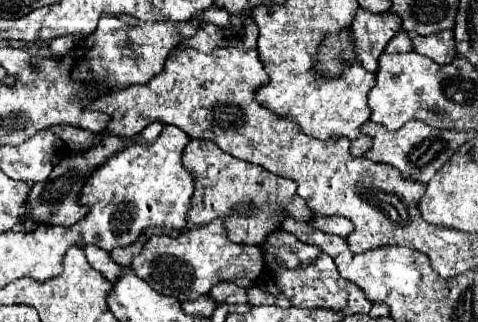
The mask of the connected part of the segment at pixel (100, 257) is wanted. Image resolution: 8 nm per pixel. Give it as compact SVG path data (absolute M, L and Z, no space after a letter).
M86 245L84 247L84 253L86 253L86 259L88 263L100 271L108 281L116 281L118 279L118 273L122 273L122 269L112 261L110 253L106 253L104 249L96 247L96 245Z

